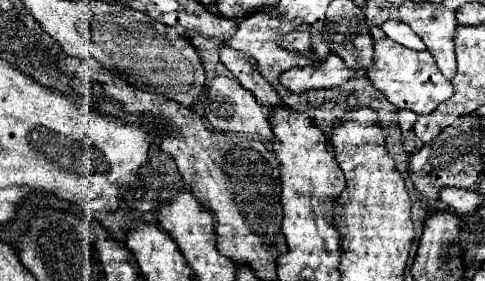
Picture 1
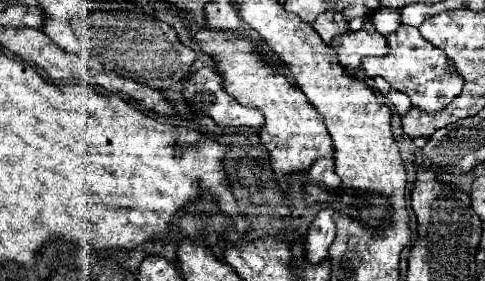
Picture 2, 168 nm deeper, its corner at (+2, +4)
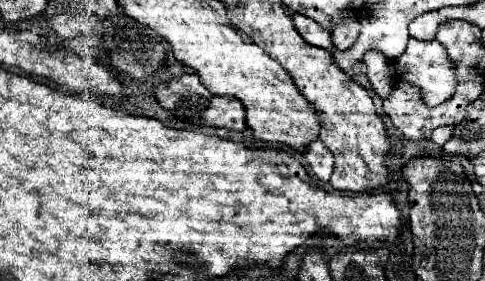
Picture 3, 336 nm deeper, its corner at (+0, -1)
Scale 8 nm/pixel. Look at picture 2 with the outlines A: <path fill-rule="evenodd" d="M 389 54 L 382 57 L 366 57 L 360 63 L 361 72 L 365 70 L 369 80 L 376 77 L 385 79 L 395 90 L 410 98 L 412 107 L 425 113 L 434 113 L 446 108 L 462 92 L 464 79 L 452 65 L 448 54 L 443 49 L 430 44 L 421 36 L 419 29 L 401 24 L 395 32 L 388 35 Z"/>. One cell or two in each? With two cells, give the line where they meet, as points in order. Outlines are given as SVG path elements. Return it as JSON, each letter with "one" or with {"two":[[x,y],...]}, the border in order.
{"A":"one"}

